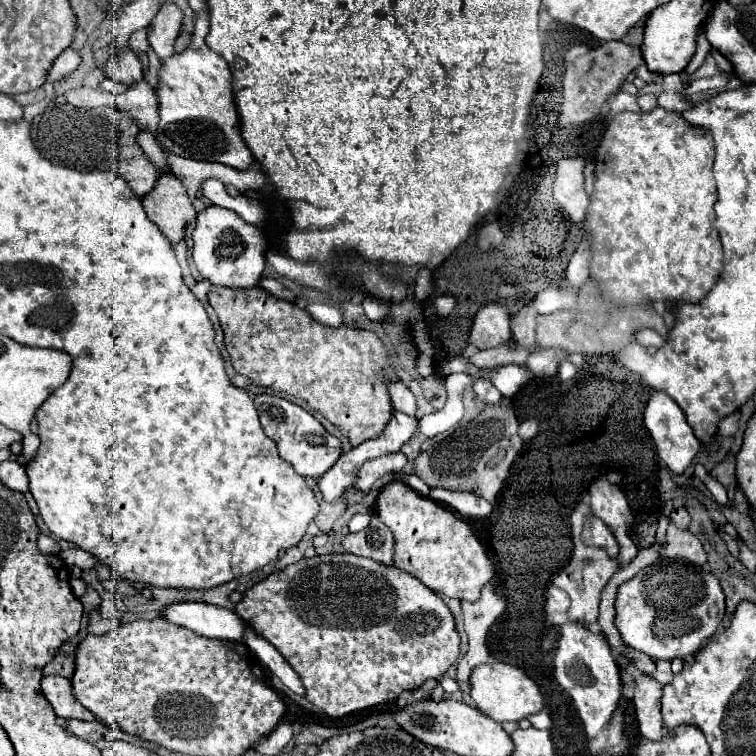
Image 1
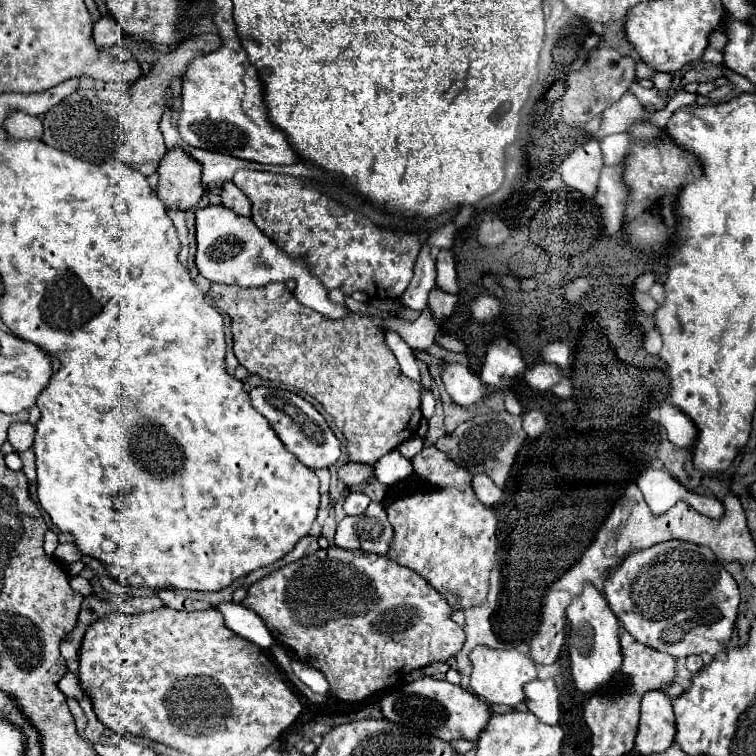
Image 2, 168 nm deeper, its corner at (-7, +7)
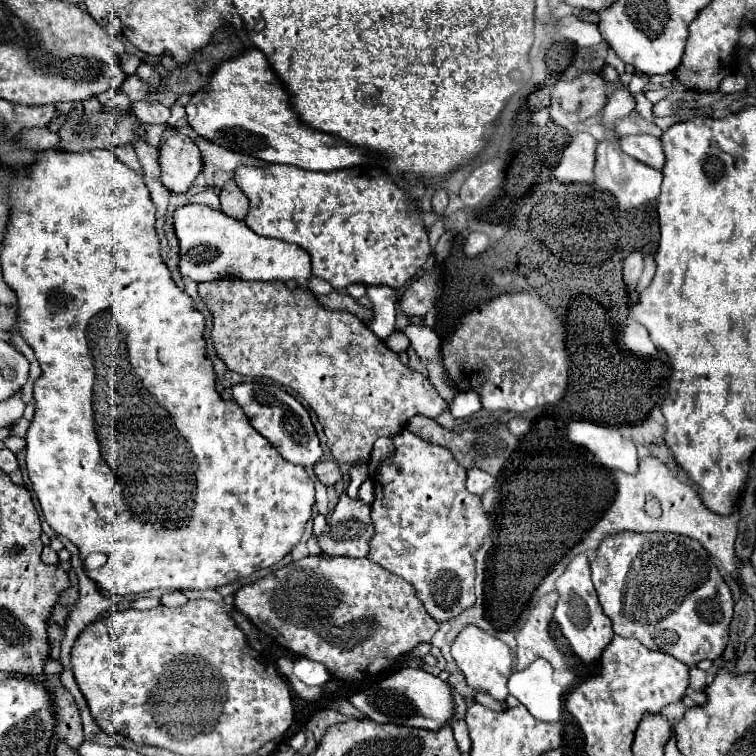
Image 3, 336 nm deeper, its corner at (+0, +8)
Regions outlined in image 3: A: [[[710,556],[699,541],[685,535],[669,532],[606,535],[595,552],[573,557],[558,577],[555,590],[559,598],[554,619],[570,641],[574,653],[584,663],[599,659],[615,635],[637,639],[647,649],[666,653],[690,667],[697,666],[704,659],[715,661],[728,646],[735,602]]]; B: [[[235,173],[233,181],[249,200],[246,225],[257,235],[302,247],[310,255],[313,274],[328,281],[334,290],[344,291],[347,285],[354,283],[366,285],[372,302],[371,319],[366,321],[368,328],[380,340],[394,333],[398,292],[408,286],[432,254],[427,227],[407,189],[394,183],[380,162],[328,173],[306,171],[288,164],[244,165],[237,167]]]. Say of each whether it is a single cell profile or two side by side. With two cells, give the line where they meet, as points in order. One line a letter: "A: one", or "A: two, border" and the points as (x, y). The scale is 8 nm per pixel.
A: two, border (591, 554), (588, 560), (591, 582), (601, 610), (608, 617), (615, 634)
B: two, border (367, 286), (383, 284), (398, 291)

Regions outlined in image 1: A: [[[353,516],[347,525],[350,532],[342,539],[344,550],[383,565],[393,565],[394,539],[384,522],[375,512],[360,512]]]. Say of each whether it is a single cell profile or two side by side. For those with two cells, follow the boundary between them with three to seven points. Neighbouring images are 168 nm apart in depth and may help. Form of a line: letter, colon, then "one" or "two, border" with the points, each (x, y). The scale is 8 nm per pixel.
A: two, border (371, 513), (366, 527), (362, 530), (350, 532)

